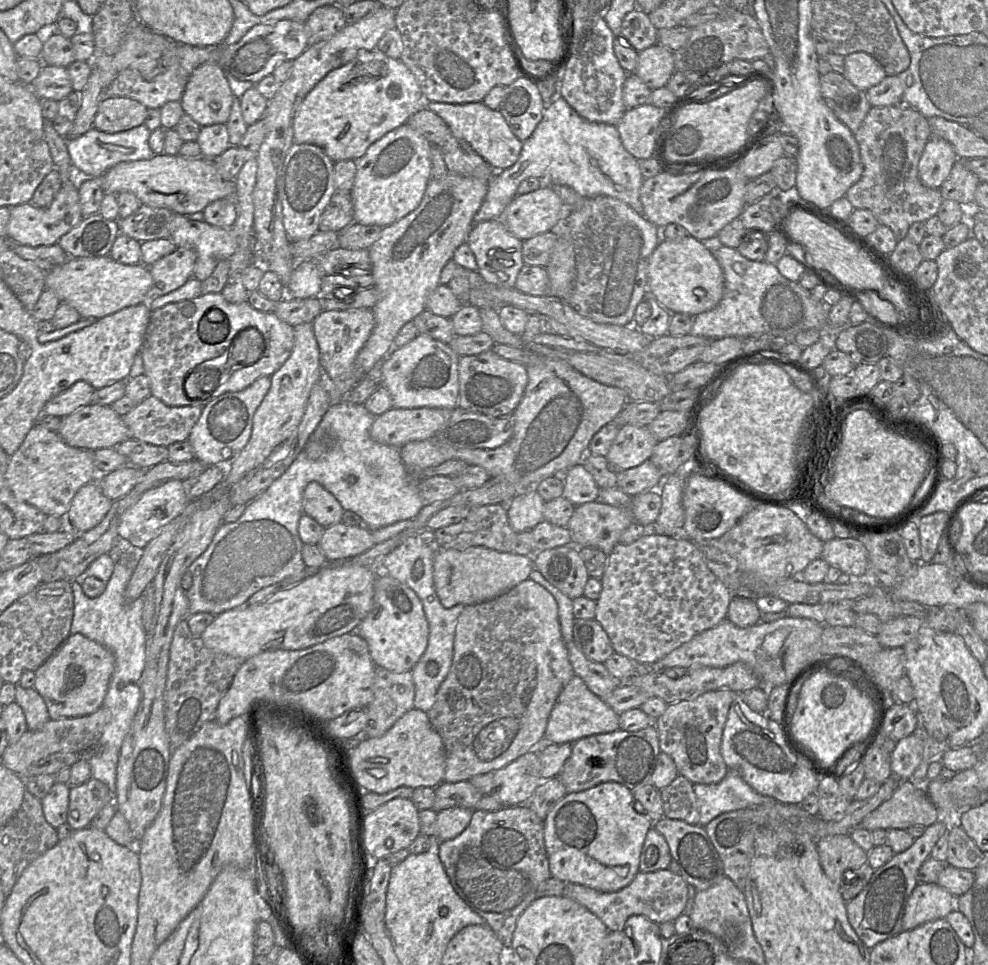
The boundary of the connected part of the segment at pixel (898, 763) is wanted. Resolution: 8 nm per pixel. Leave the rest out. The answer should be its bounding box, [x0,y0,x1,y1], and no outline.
[890,733,923,780]

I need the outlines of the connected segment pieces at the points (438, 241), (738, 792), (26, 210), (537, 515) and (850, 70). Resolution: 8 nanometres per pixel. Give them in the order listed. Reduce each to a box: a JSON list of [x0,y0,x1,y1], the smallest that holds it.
[[325,172,488,406],[693,768,775,826],[7,179,83,247],[507,489,544,534],[842,52,887,92]]

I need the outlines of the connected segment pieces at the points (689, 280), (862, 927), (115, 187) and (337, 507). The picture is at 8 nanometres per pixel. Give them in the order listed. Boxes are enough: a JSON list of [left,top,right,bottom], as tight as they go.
[[647,235,723,316],[846,819,951,949],[98,153,235,216],[303,482,344,528]]

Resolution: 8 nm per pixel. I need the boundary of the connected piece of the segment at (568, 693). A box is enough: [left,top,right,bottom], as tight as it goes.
[544,675,619,743]

